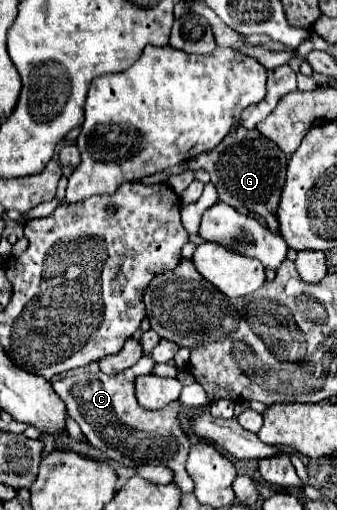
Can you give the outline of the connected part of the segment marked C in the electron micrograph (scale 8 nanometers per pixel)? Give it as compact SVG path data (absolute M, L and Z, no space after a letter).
M143 355L127 371L115 375L105 375L101 371L67 375L63 379L53 381L53 389L69 407L69 415L79 423L87 441L99 451L103 451L107 459L123 465L135 463L167 465L175 471L173 483L177 483L183 489L183 493L191 493L193 479L185 469L191 445L179 423L179 405L169 405L167 409L161 411L147 411L139 407L135 399L135 377L151 375L153 367L155 367L153 357Z

